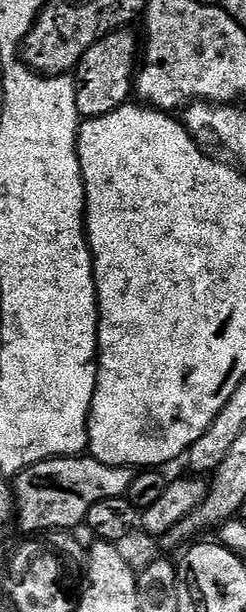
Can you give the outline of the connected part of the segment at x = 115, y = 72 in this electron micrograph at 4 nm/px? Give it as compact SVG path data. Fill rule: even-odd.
M131 30L110 32L105 38L101 38L101 42L89 46L73 73L80 117L104 116L128 103L133 96L140 60L141 40Z

